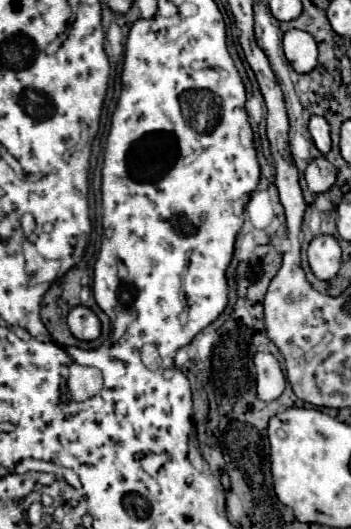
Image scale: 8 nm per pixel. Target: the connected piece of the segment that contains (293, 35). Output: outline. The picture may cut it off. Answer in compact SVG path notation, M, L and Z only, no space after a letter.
M289 30L283 36L283 52L295 72L311 72L317 64L317 44L305 30Z

